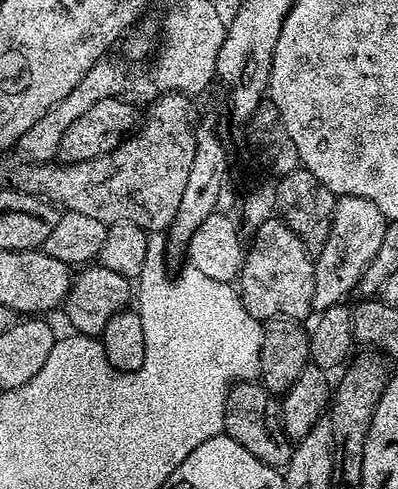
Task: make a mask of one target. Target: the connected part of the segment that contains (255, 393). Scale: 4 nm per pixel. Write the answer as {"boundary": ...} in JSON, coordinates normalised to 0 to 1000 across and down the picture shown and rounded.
{"boundary":[[[593,783],[575,793],[573,822],[563,828],[563,885],[671,951],[714,955],[734,935],[739,910],[714,879],[706,822],[661,785]]]}

